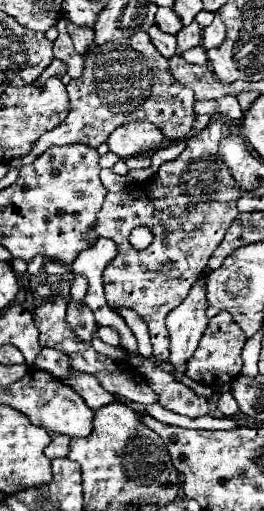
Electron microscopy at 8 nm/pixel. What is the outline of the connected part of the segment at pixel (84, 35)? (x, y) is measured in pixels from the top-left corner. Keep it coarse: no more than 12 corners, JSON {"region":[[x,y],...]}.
{"region":[[73,26],[67,32],[73,38],[75,50],[85,54],[93,42],[93,28]]}

